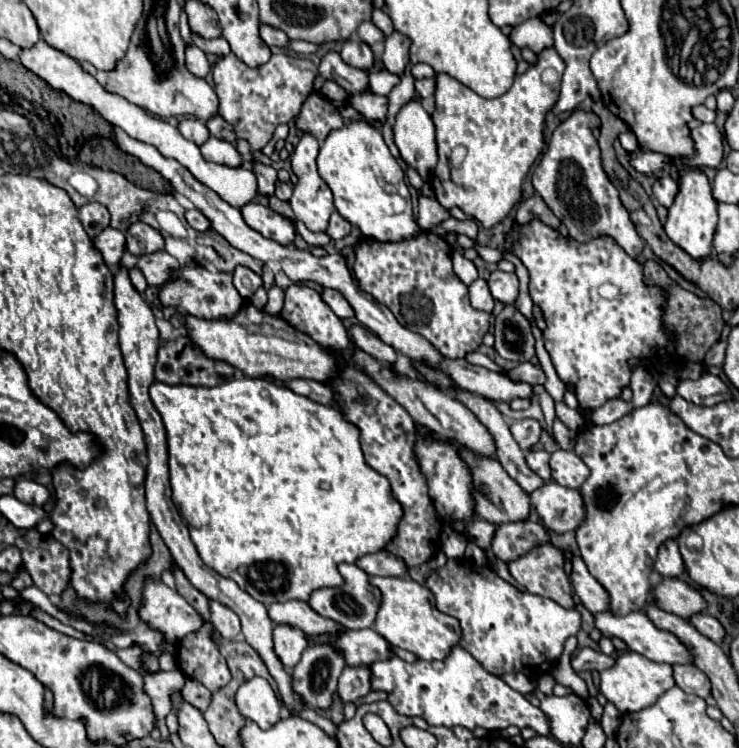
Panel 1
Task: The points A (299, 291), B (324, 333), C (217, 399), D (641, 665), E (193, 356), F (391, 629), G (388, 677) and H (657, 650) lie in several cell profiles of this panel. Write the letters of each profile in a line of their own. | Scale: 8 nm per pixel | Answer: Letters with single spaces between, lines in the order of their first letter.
A B
C
D
E
F
G
H

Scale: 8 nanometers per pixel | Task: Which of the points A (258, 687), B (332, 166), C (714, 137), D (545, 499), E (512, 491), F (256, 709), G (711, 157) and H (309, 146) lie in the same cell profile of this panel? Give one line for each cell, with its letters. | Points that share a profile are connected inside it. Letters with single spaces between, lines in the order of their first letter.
A F
B
C G
D
E
H

